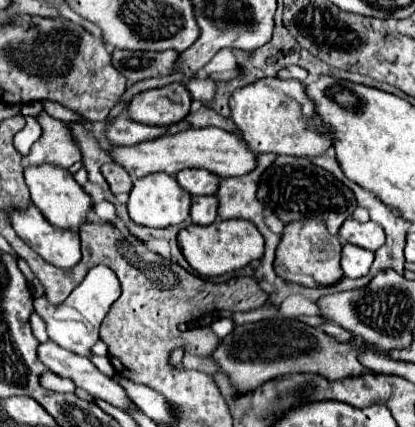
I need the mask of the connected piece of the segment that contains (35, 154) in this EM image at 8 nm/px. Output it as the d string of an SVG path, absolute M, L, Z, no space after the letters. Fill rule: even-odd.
M41 112L35 116L39 126L43 128L43 136L33 144L29 152L29 164L57 164L63 168L69 168L75 162L81 162L79 146L75 146L75 136L71 134L69 124L51 118L47 112Z

